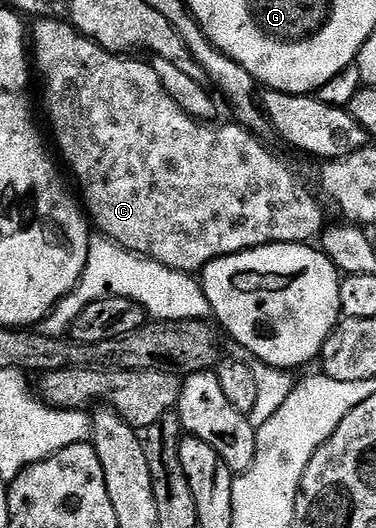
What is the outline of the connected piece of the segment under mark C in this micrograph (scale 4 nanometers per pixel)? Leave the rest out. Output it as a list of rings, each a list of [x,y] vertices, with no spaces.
[[[40,20],[36,25],[31,25],[30,28],[30,48],[34,53],[34,68],[40,71],[40,76],[44,79],[44,108],[48,111],[48,124],[50,127],[56,131],[56,144],[60,147],[59,159],[65,160],[68,163],[68,168],[70,171],[76,175],[76,180],[80,183],[80,188],[84,191],[84,196],[82,195],[83,203],[86,205],[87,215],[90,217],[91,223],[96,224],[101,233],[107,236],[109,240],[112,240],[116,244],[121,244],[123,248],[128,248],[131,252],[135,252],[137,256],[141,258],[147,258],[151,262],[162,262],[162,266],[170,266],[174,270],[179,272],[187,272],[189,274],[199,273],[205,268],[205,266],[210,263],[211,260],[217,260],[223,256],[229,256],[235,252],[245,252],[247,248],[257,248],[263,244],[303,244],[305,242],[312,242],[317,239],[323,233],[326,227],[326,219],[324,220],[324,212],[320,209],[320,204],[315,200],[314,197],[308,193],[308,188],[303,184],[302,181],[296,177],[296,172],[283,160],[280,156],[275,156],[266,145],[263,144],[261,137],[255,132],[248,131],[240,124],[235,122],[227,122],[228,124],[220,124],[215,128],[215,123],[208,122],[204,123],[199,120],[195,120],[190,114],[186,114],[186,110],[182,110],[182,106],[178,106],[178,102],[174,102],[174,98],[170,98],[170,94],[166,94],[166,86],[162,86],[162,82],[158,82],[158,74],[152,69],[151,63],[145,62],[143,64],[143,59],[140,58],[129,58],[124,54],[117,54],[114,52],[108,52],[104,49],[101,44],[96,44],[94,41],[89,40],[88,37],[82,35],[81,32],[76,31],[72,27],[71,23],[65,22],[64,24],[60,20]]]

